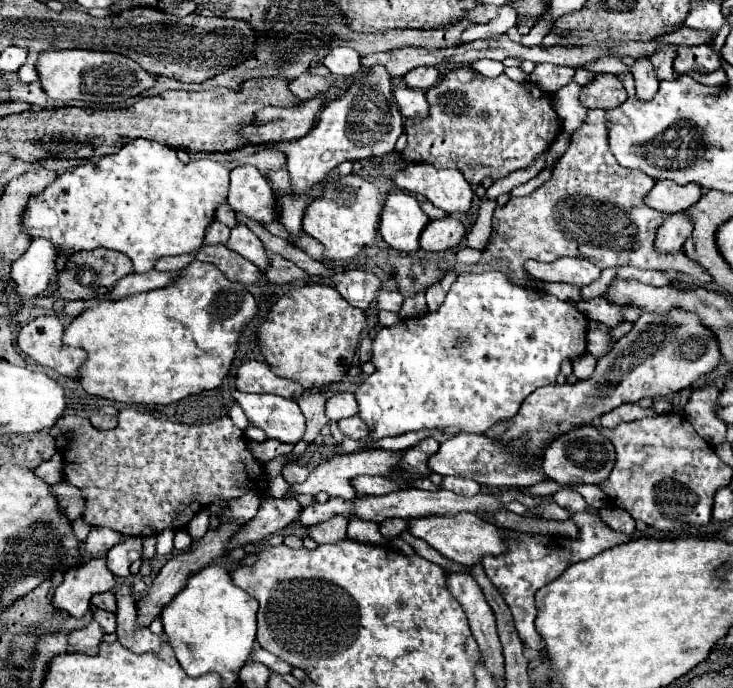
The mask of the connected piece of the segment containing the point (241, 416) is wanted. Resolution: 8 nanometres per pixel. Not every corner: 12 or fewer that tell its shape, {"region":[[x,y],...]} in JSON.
{"region":[[238,404],[230,408],[228,416],[236,428],[246,430],[248,420]]}

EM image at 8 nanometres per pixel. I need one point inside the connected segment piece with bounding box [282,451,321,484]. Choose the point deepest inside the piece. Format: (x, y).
(294, 473)

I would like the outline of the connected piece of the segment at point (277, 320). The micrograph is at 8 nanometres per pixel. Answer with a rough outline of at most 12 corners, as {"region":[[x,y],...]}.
{"region":[[334,288],[286,292],[258,328],[276,374],[344,380],[366,325]]}

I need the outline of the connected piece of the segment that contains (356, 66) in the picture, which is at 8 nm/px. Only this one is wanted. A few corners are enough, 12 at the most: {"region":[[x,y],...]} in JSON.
{"region":[[334,48],[324,66],[336,76],[354,76],[360,54],[352,48]]}

